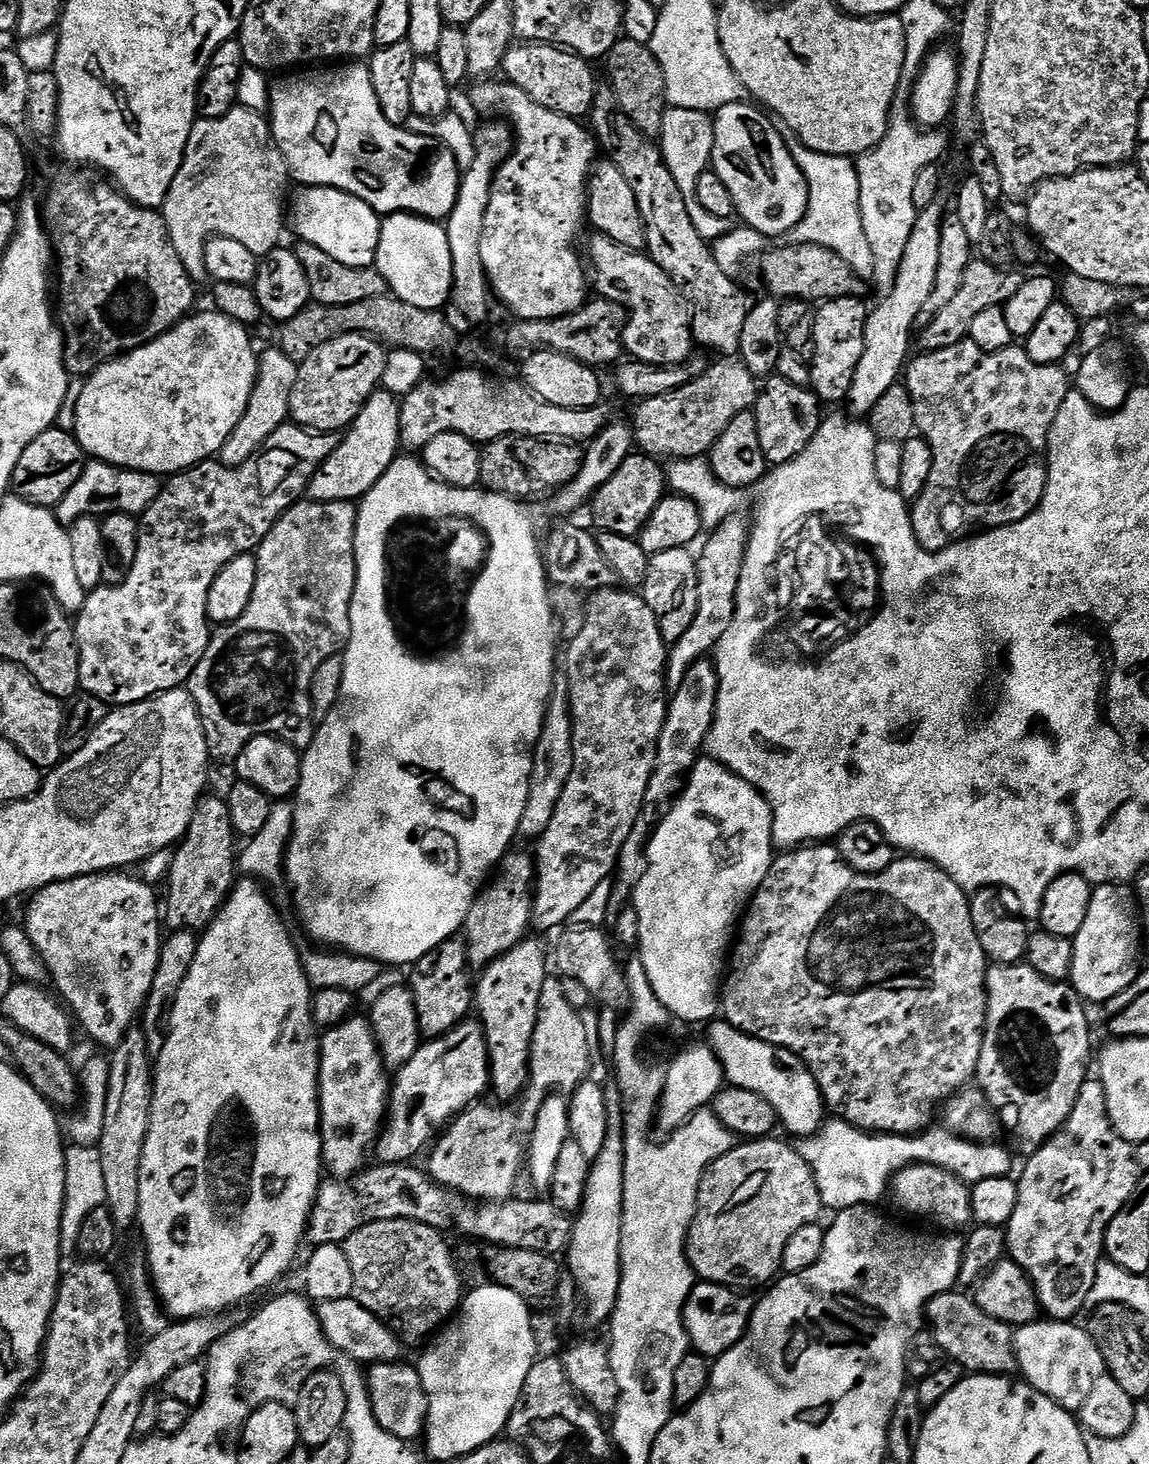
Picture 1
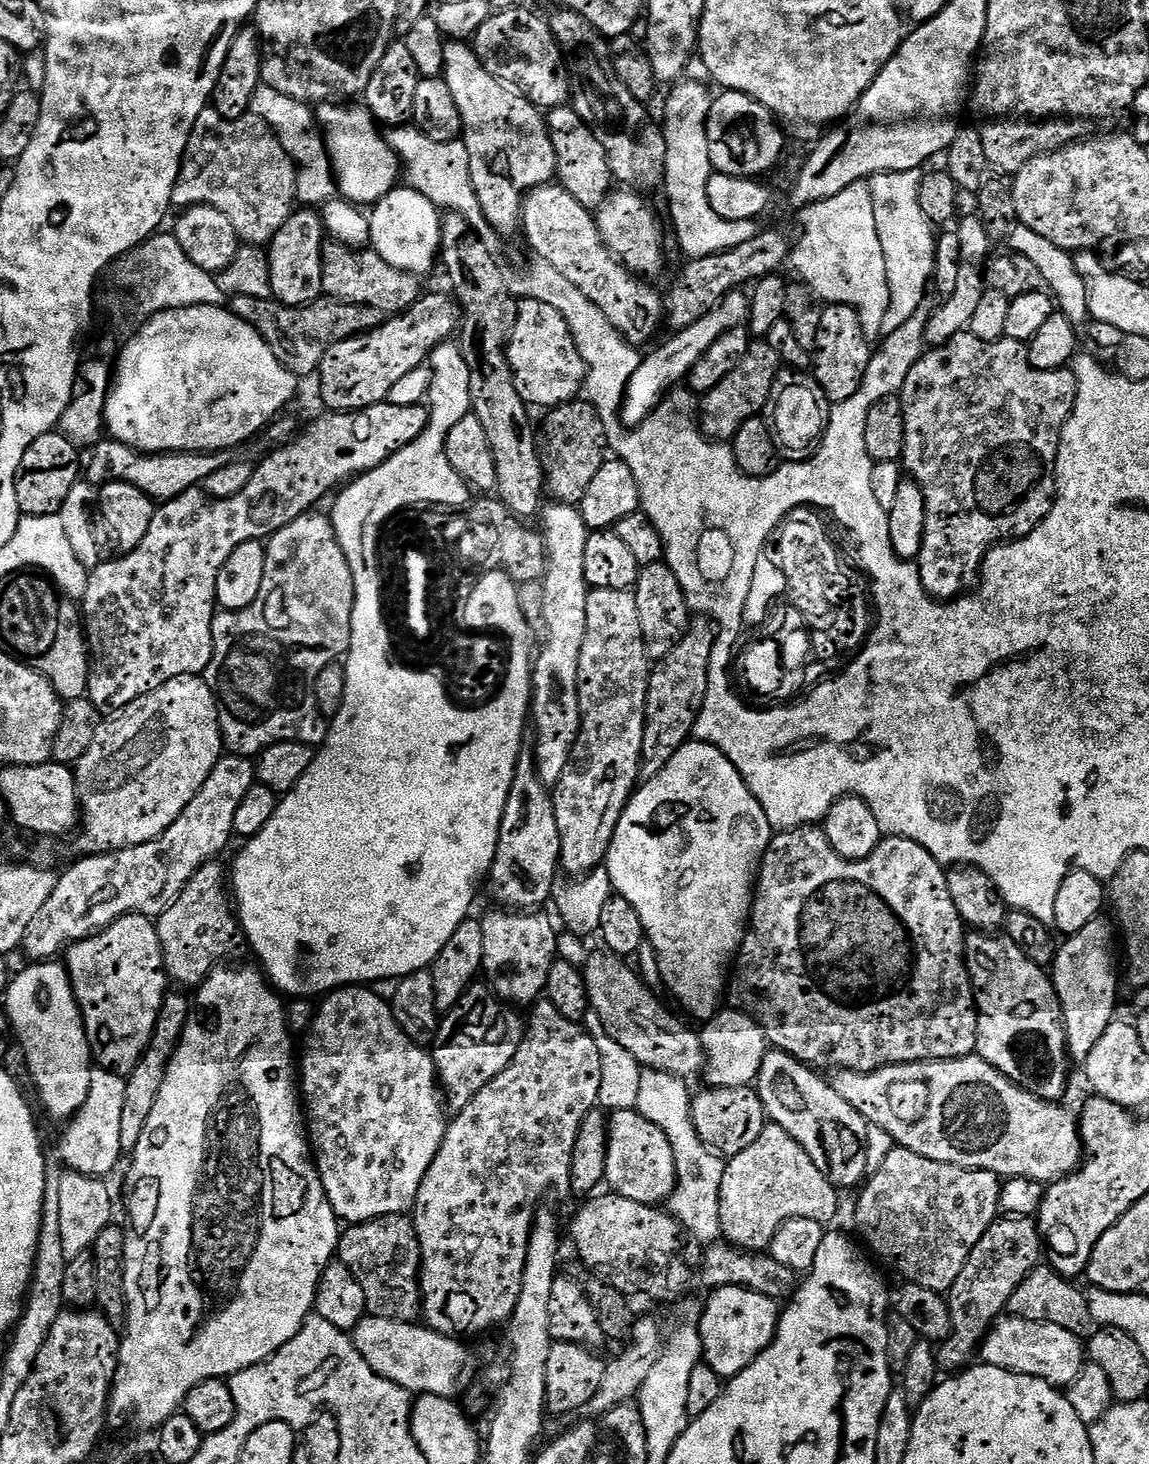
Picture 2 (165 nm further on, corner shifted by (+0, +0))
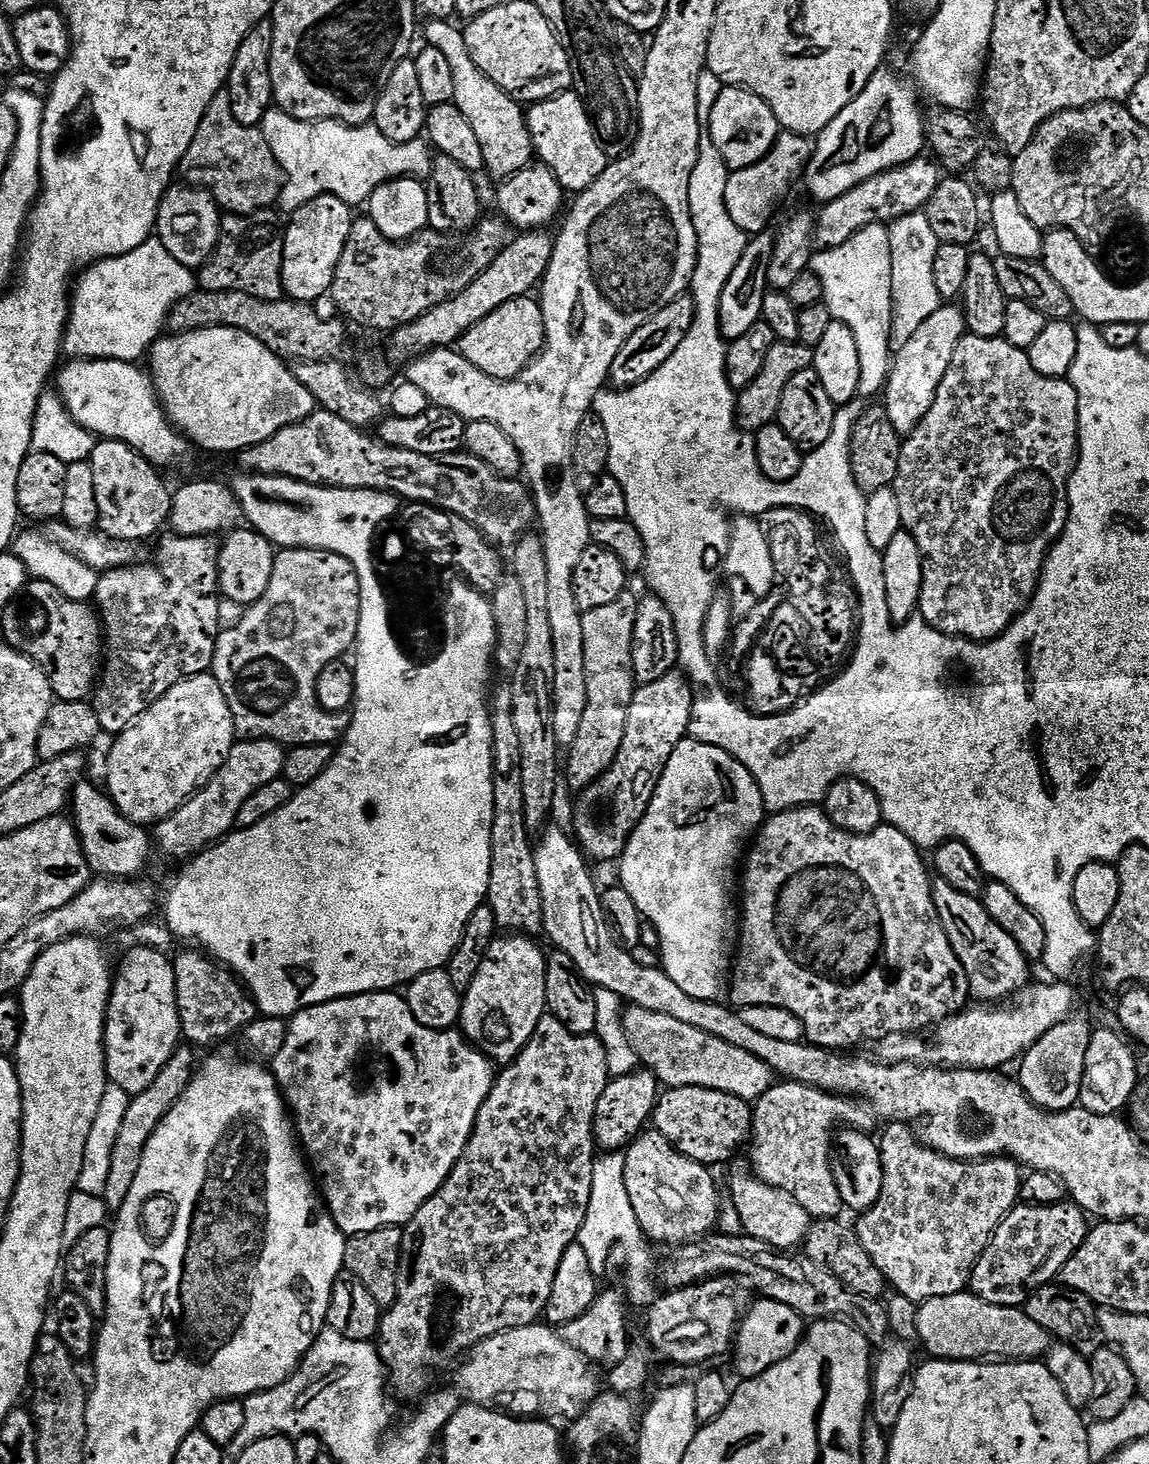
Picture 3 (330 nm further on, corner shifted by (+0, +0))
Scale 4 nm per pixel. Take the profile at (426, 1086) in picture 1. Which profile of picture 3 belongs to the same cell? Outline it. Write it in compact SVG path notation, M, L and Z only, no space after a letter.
M523 934L497 935L490 950L486 950L486 958L482 958L482 966L478 966L478 974L474 974L474 982L470 982L468 989L462 993L459 1031L463 1032L489 1060L500 1066L507 1066L515 1060L516 1055L526 1046L526 1042L530 1042L534 1030L538 1030L538 1022L548 1012L546 1002L548 956L535 944L536 942L533 937Z

